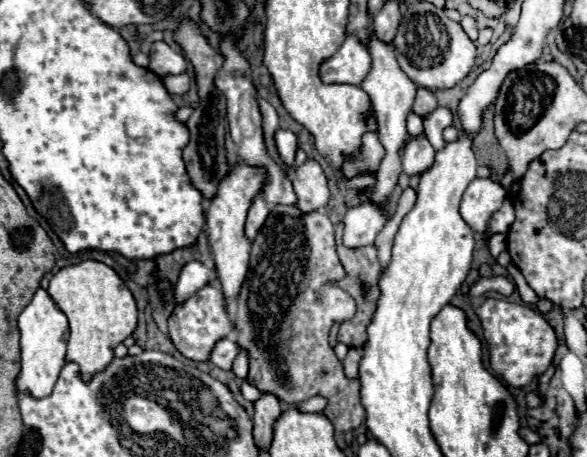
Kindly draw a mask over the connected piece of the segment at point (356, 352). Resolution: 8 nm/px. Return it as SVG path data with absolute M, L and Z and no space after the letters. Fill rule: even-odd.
M352 347L348 351L348 355L344 359L344 371L346 371L348 377L352 377L352 379L358 377L358 365L362 361L362 355L364 355L364 351L360 347Z

